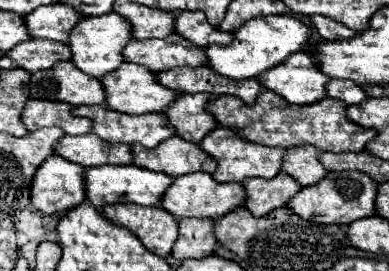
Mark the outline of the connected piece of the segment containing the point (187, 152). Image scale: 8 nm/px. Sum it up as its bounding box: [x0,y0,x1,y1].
[133,137,217,177]

